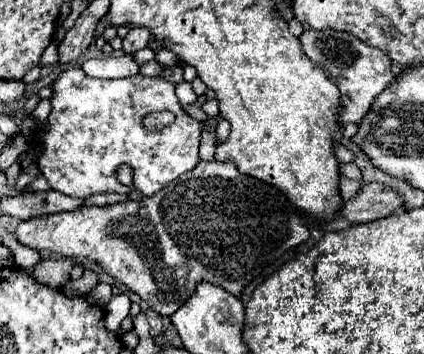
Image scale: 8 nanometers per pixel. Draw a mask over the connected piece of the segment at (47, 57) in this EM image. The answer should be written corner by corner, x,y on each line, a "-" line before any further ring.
52,40
52,44
48,46
48,50
44,50
42,54
42,60
40,60
40,66
50,66
50,64
56,64
58,62
58,40

